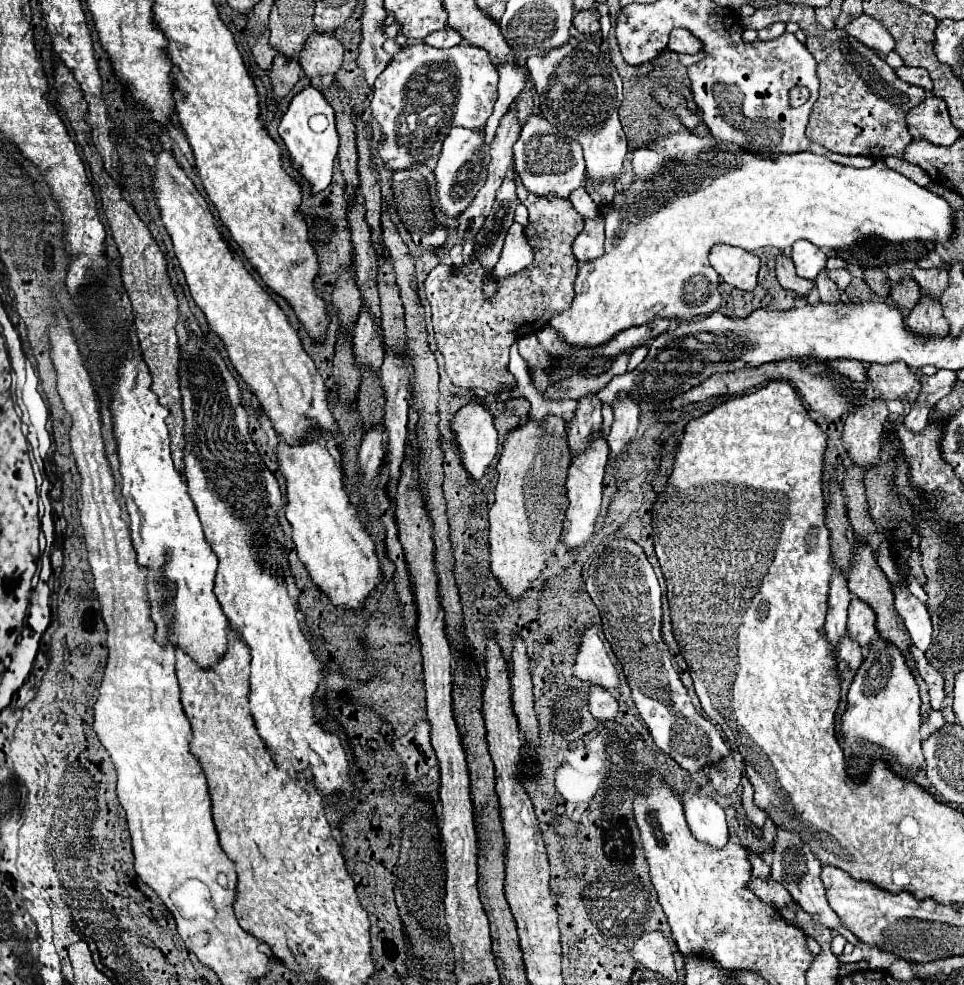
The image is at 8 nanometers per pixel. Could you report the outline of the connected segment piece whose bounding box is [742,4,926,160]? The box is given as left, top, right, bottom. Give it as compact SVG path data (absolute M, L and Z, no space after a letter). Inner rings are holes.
M766 6L752 16L742 18L742 26L750 30L760 30L774 22L796 22L806 34L806 48L818 64L820 98L810 114L806 128L808 140L826 146L830 152L848 156L870 156L874 160L886 156L902 158L904 148L912 140L906 126L906 114L926 98L926 90L898 80L882 58L854 36L846 34L846 30L826 30L816 22L814 8L810 6Z

